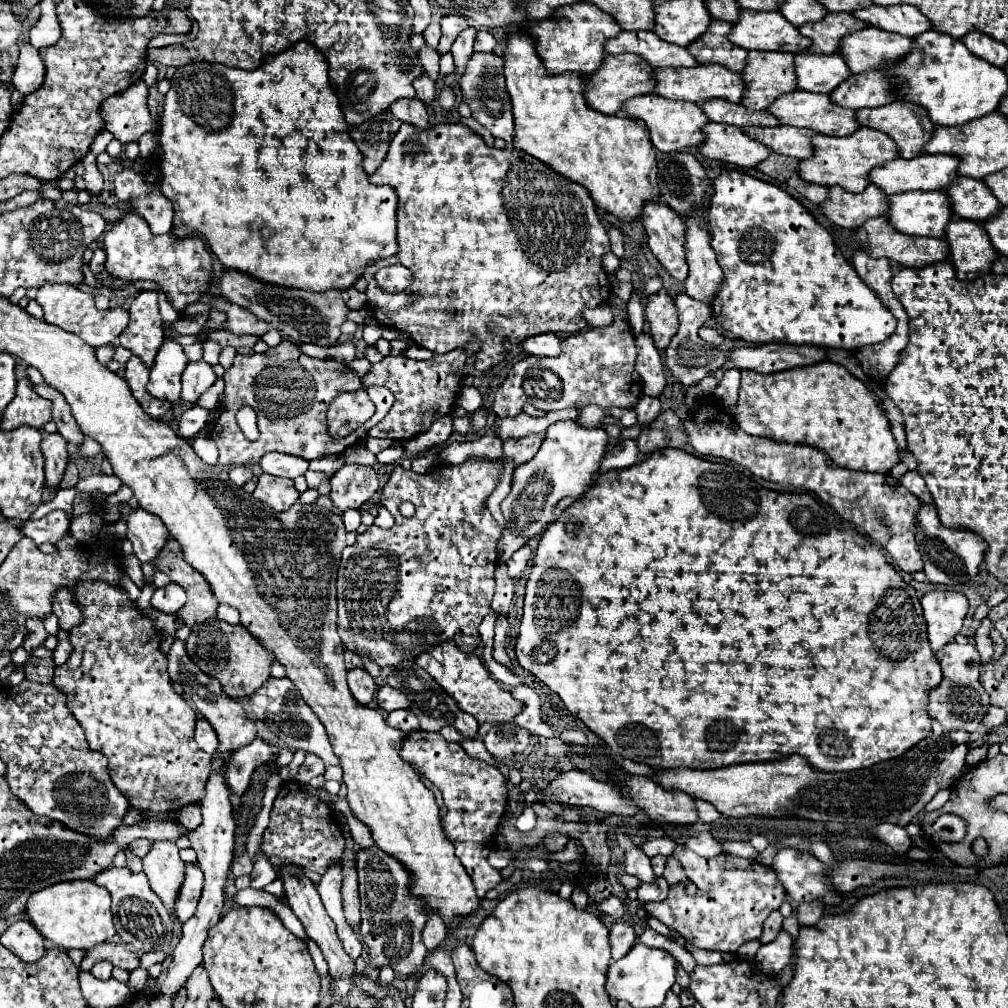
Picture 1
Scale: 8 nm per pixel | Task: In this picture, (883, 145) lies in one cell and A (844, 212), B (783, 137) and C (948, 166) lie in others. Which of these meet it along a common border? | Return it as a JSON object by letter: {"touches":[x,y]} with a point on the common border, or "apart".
{"A":{"touches":[849,190]},"B":{"touches":[813,149]},"C":{"touches":[880,164]}}

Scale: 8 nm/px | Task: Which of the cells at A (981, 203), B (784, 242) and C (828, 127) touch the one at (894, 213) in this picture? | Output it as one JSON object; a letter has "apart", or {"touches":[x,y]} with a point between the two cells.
{"A":{"touches":[950,202]},"B":"apart","C":"apart"}

